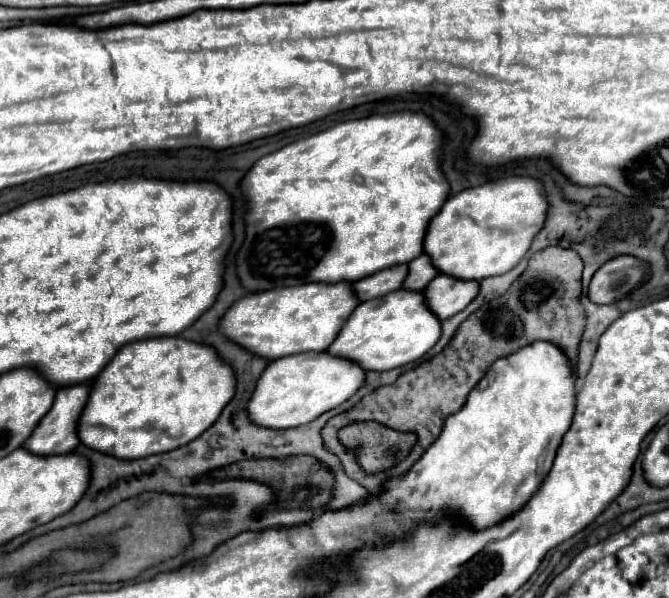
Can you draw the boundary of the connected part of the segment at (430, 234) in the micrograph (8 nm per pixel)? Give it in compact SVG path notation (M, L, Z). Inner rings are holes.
M525 176L501 178L449 196L427 226L423 252L431 258L439 274L449 274L457 280L483 280L517 266L543 222L543 186Z

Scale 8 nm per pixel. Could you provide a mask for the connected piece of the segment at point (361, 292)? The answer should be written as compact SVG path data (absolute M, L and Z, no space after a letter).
M391 266L389 270L381 270L369 278L363 278L361 282L353 282L353 294L359 302L367 302L373 298L381 298L393 290L401 288L401 282L405 280L407 266Z

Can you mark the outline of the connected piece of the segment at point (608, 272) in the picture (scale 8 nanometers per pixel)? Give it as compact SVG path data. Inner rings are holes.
M617 256L613 262L601 266L589 284L587 298L595 304L613 304L631 294L641 282L647 280L645 262L629 256Z

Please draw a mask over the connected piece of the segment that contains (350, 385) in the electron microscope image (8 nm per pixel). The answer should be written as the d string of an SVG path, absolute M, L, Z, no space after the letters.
M325 352L323 354L297 354L297 358L279 358L277 362L269 362L267 368L257 378L253 396L247 402L247 416L255 426L271 428L271 430L287 430L287 428L303 426L303 424L313 422L323 412L337 408L339 404L349 400L349 396L353 396L361 388L363 380L365 380L365 372L357 370L353 362L341 362L341 358L337 360L329 358L329 354Z

